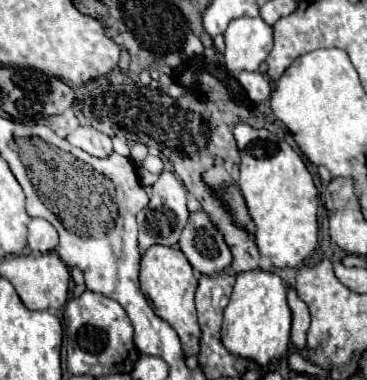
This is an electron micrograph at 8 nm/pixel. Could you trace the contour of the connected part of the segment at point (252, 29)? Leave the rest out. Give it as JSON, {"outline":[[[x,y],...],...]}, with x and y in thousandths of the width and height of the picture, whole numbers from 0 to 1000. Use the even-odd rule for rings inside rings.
{"outline":[[[646,47],[624,63],[613,79],[613,179],[635,195],[646,189],[695,189],[706,184],[706,168],[733,147],[744,121],[744,79],[733,63],[722,63],[711,47]]]}

